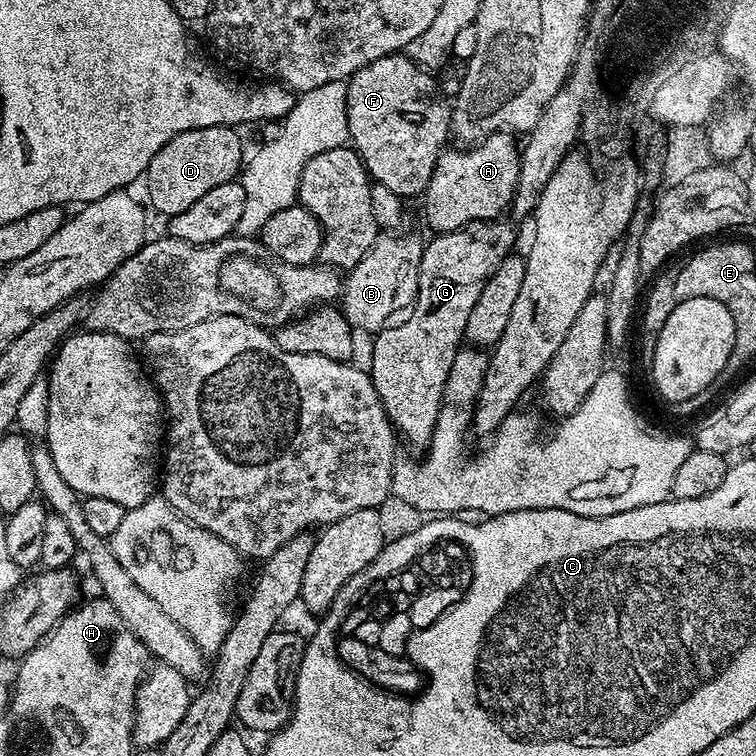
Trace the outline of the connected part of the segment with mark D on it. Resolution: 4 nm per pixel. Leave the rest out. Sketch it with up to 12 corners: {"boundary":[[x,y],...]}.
{"boundary":[[227,124],[186,130],[154,154],[150,208],[182,214],[237,179],[245,141]]}

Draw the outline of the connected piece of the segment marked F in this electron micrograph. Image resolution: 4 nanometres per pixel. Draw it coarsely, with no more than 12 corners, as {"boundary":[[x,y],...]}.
{"boundary":[[383,56],[346,83],[364,169],[419,197],[450,140],[431,71]]}

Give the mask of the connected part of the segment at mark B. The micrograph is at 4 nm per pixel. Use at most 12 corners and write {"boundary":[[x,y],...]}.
{"boundary":[[377,235],[343,277],[342,311],[379,333],[416,299],[425,241]]}

